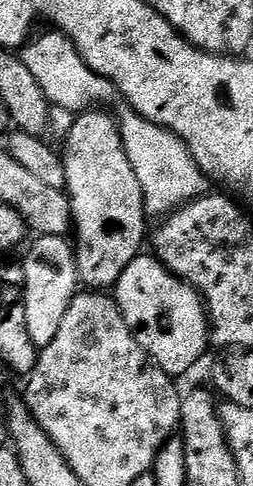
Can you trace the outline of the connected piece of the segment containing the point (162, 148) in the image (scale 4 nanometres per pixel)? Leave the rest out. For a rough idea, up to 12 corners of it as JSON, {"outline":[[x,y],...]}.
{"outline":[[136,114],[120,123],[147,216],[207,194],[174,134]]}

